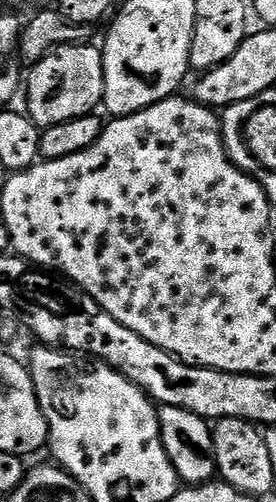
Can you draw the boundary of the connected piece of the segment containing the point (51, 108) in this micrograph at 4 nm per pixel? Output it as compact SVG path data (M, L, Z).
M73 43L51 51L26 75L26 114L37 127L62 125L62 121L93 114L104 101L104 56L99 46Z

